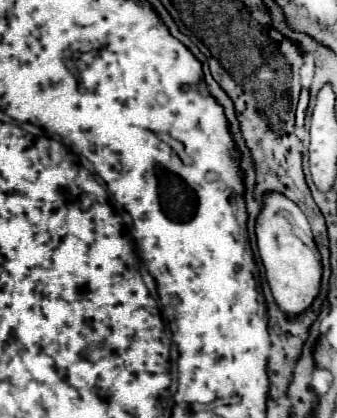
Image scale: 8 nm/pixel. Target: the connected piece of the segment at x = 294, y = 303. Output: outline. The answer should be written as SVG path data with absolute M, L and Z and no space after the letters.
M265 192L261 212L255 222L255 236L267 272L267 282L279 308L289 316L297 316L311 306L311 302L319 294L321 282L321 258L313 242L307 218L303 216L303 212L299 212L299 206L295 202L287 200L287 196L279 192Z

